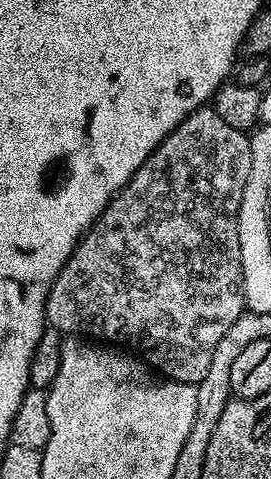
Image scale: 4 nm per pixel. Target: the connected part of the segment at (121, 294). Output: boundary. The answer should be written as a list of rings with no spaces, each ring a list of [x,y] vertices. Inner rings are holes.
[[[214,108],[195,109],[189,117],[182,119],[182,123],[178,123],[178,127],[174,127],[174,131],[166,135],[164,142],[153,153],[148,154],[146,163],[138,167],[138,171],[129,179],[126,187],[121,189],[112,198],[112,202],[101,211],[100,218],[81,237],[70,259],[64,264],[58,276],[52,280],[44,308],[47,324],[59,331],[61,335],[83,335],[85,338],[99,339],[116,347],[127,347],[167,380],[196,386],[202,379],[202,375],[206,375],[207,369],[210,368],[210,359],[214,359],[214,347],[218,347],[222,335],[226,335],[226,331],[234,327],[234,323],[246,309],[242,251],[238,243],[236,216],[240,213],[242,195],[246,191],[246,179],[250,175],[251,166],[252,143],[249,134],[243,129],[230,127]]]

